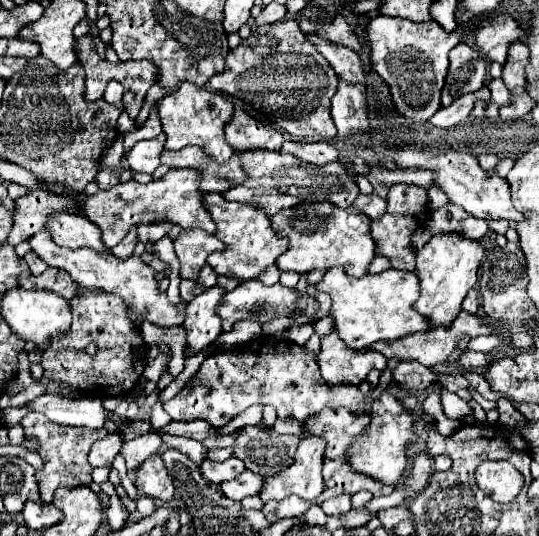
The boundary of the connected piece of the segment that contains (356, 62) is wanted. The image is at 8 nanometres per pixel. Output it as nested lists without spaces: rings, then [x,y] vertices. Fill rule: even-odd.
[[[308,32],[304,34],[308,38],[308,42],[312,42],[318,52],[330,62],[330,66],[342,76],[346,78],[348,82],[362,82],[366,84],[366,78],[362,74],[362,62],[360,58],[356,56],[354,50],[346,48],[344,44],[338,44],[338,42],[332,42],[332,40],[326,40],[322,36],[318,36],[316,32]]]

